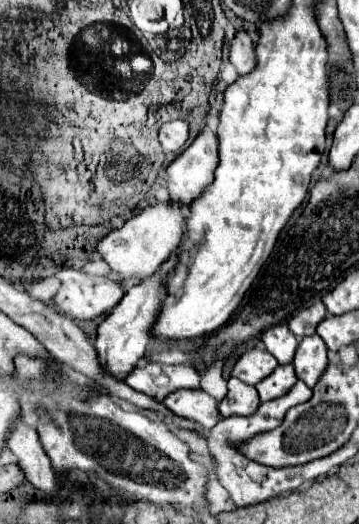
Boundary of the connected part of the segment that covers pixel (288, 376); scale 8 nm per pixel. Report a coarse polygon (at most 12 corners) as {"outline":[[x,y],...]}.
{"outline":[[278,365],[256,385],[260,401],[282,397],[298,381],[292,365]]}

